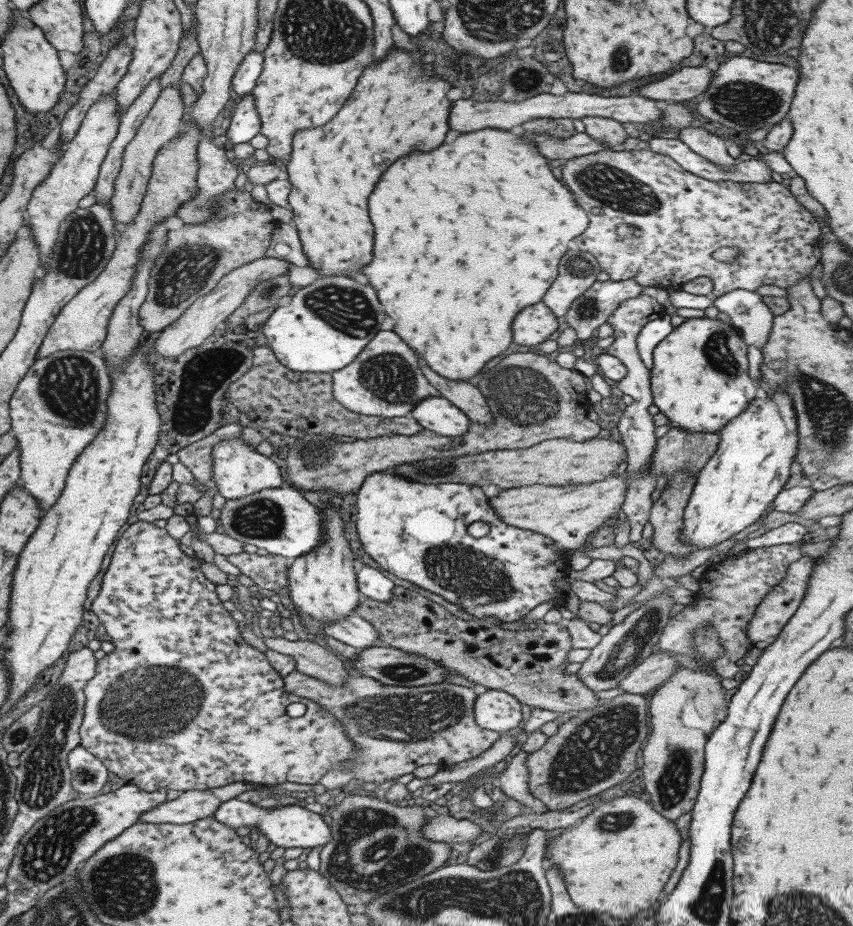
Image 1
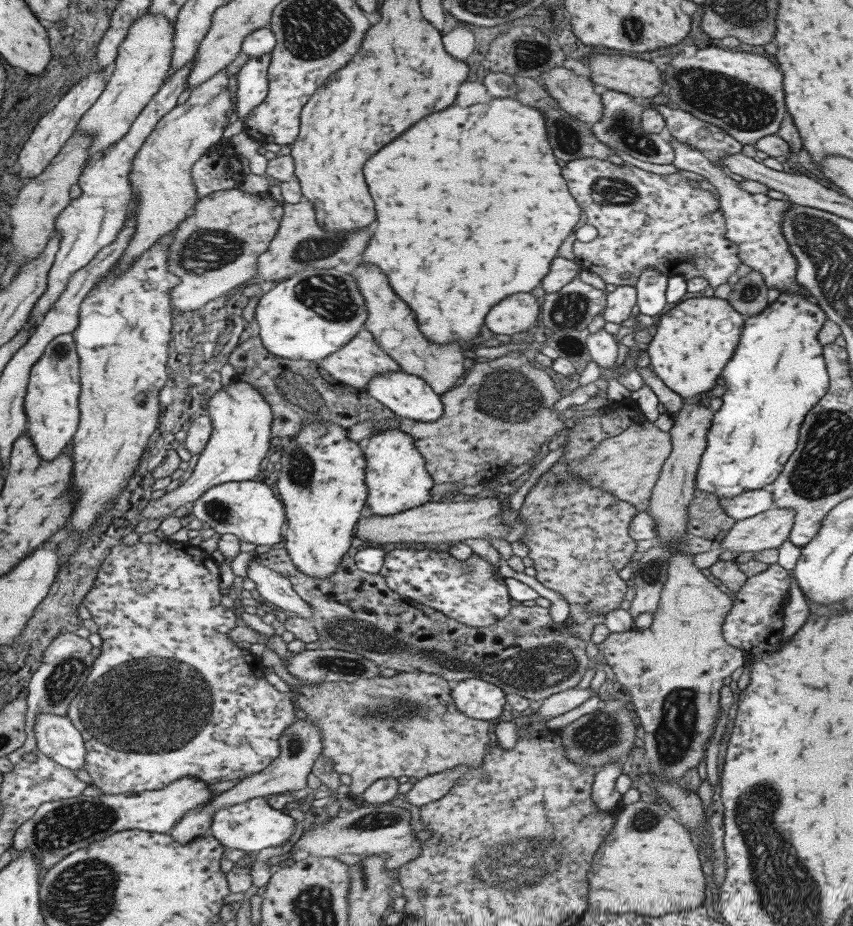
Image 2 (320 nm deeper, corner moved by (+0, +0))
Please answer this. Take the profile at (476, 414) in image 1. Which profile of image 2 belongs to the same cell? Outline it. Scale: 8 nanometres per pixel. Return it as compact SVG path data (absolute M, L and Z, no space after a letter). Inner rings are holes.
M353 263L350 275L356 280L357 288L365 301L364 329L372 334L378 347L398 364L401 371L418 376L435 394L443 398L444 392L453 388L459 376L463 376L461 344L451 342L445 346L437 346L429 342L429 339L419 332L414 312L393 294L385 274L377 266Z

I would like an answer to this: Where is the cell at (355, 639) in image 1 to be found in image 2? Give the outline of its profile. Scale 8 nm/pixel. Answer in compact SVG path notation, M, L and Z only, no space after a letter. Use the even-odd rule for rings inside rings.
M255 557L247 562L246 569L245 577L255 583L255 589L257 589L263 605L283 610L288 615L311 620L312 612L309 605L293 592L287 578L257 564Z

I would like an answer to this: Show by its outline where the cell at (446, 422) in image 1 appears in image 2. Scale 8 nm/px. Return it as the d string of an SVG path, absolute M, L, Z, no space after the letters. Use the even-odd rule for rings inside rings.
M401 370L376 374L369 379L365 391L371 398L403 419L431 422L437 420L443 412L442 396L435 394L429 385L418 376L407 374Z

